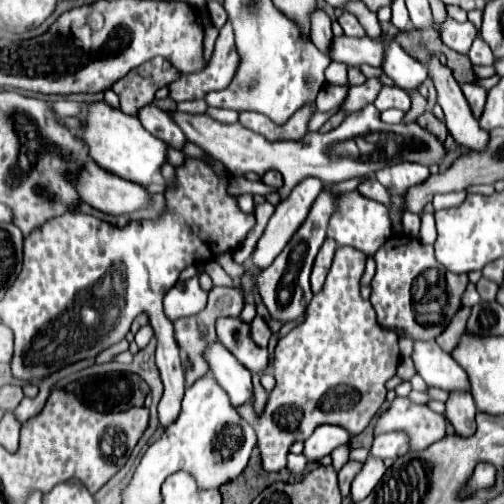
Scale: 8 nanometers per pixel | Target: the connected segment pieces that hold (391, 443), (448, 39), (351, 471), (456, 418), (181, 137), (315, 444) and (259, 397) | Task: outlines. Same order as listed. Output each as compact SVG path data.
M399 432L379 434L379 436L375 436L373 446L371 446L369 452L371 452L371 456L381 458L381 460L385 460L385 458L399 458L399 456L409 452L407 436L399 434Z
M447 18L447 22L443 24L443 36L441 36L443 44L459 54L467 54L475 38L477 38L477 28L469 20L459 24L453 18Z
M347 460L347 464L339 470L338 473L338 484L339 480L351 480L351 483L358 472L361 470L363 463L356 462L355 460Z
M455 392L449 394L447 402L445 402L445 416L447 420L453 424L455 432L461 436L473 436L475 434L475 402L471 398L471 394L463 394L463 392Z
M143 106L139 108L137 118L145 130L149 130L155 138L161 138L163 142L167 142L167 146L177 148L177 150L183 148L187 138L165 110L155 108L155 106Z
M323 424L317 426L311 434L311 438L307 438L307 442L303 442L303 456L309 460L321 460L323 456L331 454L333 448L347 444L351 440L351 436L347 434L347 430L333 426L333 424Z
M252 374L252 382L255 396L255 411L257 412L257 414L261 414L261 412L263 412L264 410L267 401L268 392L262 387L260 383L260 375Z

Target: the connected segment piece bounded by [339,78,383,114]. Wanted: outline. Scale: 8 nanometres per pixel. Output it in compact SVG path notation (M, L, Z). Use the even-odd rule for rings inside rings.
M373 78L367 80L365 84L361 84L361 86L351 86L345 100L339 104L339 110L347 112L347 114L355 112L355 110L363 110L363 106L367 106L375 100L375 96L379 94L381 88L383 88L381 82L373 80Z

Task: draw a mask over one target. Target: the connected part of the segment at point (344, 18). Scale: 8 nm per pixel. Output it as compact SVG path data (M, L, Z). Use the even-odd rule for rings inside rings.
M343 12L337 22L341 24L341 28L343 28L343 32L345 32L347 36L355 36L355 38L363 38L363 36L365 36L365 30L361 28L361 24L357 22L357 18L355 18L353 14Z

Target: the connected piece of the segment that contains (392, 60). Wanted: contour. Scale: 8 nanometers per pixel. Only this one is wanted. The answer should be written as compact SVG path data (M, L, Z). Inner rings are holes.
M391 40L387 42L387 58L383 60L383 72L403 90L419 88L427 80L427 68L421 62L415 62L403 48Z

